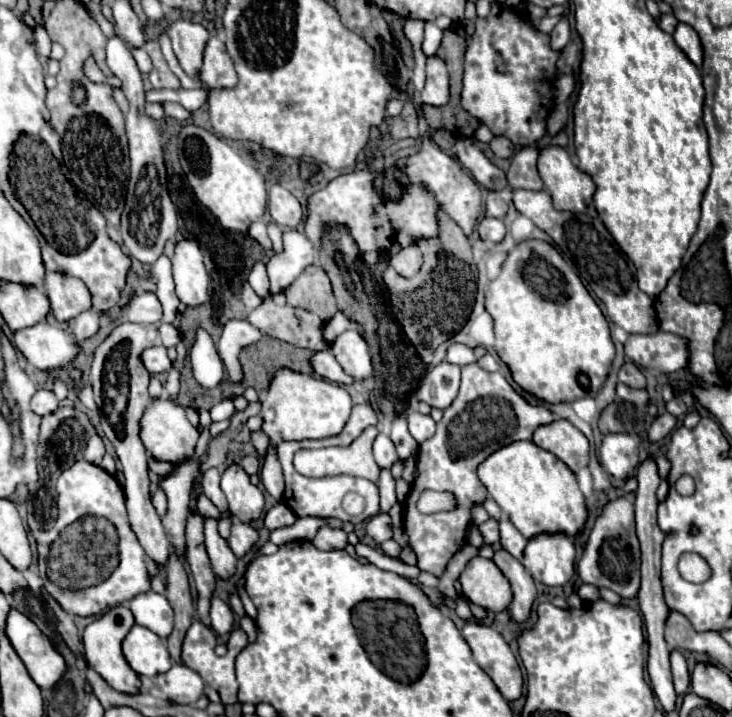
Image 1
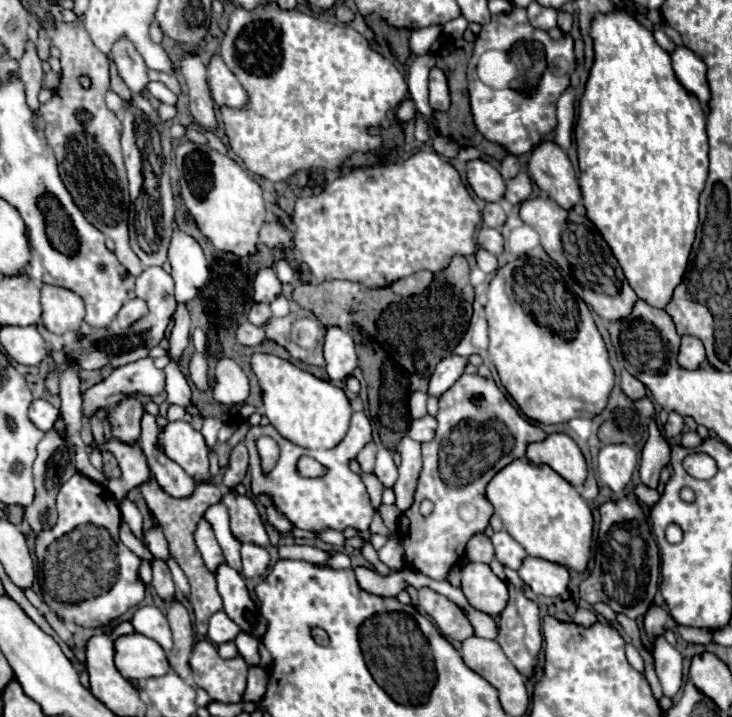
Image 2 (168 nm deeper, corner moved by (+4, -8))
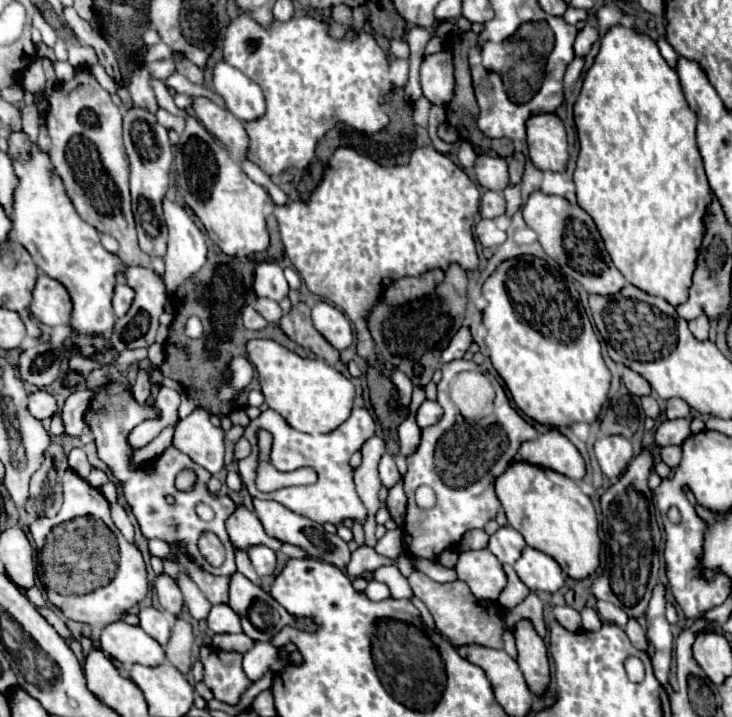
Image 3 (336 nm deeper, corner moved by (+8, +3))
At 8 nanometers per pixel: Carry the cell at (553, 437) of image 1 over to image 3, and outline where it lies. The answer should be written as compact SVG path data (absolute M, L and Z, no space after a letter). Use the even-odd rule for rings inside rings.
M550 429L548 433L542 433L538 439L522 443L520 457L532 465L558 471L574 481L580 481L584 477L582 455L572 445L572 441L558 429Z

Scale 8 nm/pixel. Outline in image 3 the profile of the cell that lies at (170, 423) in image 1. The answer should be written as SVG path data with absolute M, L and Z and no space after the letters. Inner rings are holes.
M194 409L174 425L172 445L210 473L224 467L224 431L210 423L210 413Z

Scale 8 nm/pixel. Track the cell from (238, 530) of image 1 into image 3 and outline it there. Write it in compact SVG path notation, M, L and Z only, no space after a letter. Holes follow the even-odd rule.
M252 545L252 547L248 547L248 555L250 555L250 561L252 561L258 575L272 575L274 573L276 555L270 547Z

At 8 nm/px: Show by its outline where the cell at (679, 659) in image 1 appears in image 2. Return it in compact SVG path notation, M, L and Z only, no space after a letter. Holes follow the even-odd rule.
M656 636L652 654L656 660L656 674L662 684L664 696L674 698L674 694L682 686L682 656L672 644L666 642L664 636Z

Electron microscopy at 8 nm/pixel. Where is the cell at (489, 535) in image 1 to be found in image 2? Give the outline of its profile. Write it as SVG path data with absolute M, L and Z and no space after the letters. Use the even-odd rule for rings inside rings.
M474 534L466 546L468 562L484 562L490 564L494 560L494 546L486 534Z

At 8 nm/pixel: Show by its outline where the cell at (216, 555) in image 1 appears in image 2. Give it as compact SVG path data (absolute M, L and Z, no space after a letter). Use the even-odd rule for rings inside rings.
M222 564L216 572L216 580L218 592L224 600L224 612L242 628L242 632L262 640L266 632L266 620L260 616L256 602L250 598L244 578L228 564Z

